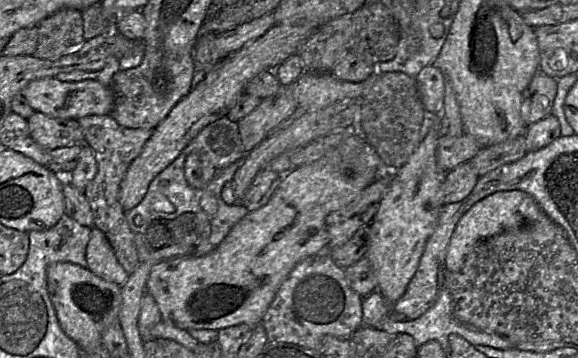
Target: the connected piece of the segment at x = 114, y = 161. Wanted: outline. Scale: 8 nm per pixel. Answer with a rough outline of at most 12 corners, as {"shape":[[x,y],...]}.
{"shape":[[110,115],[78,119],[95,177],[83,189],[93,227],[131,274],[140,261],[120,183],[152,130]]}

